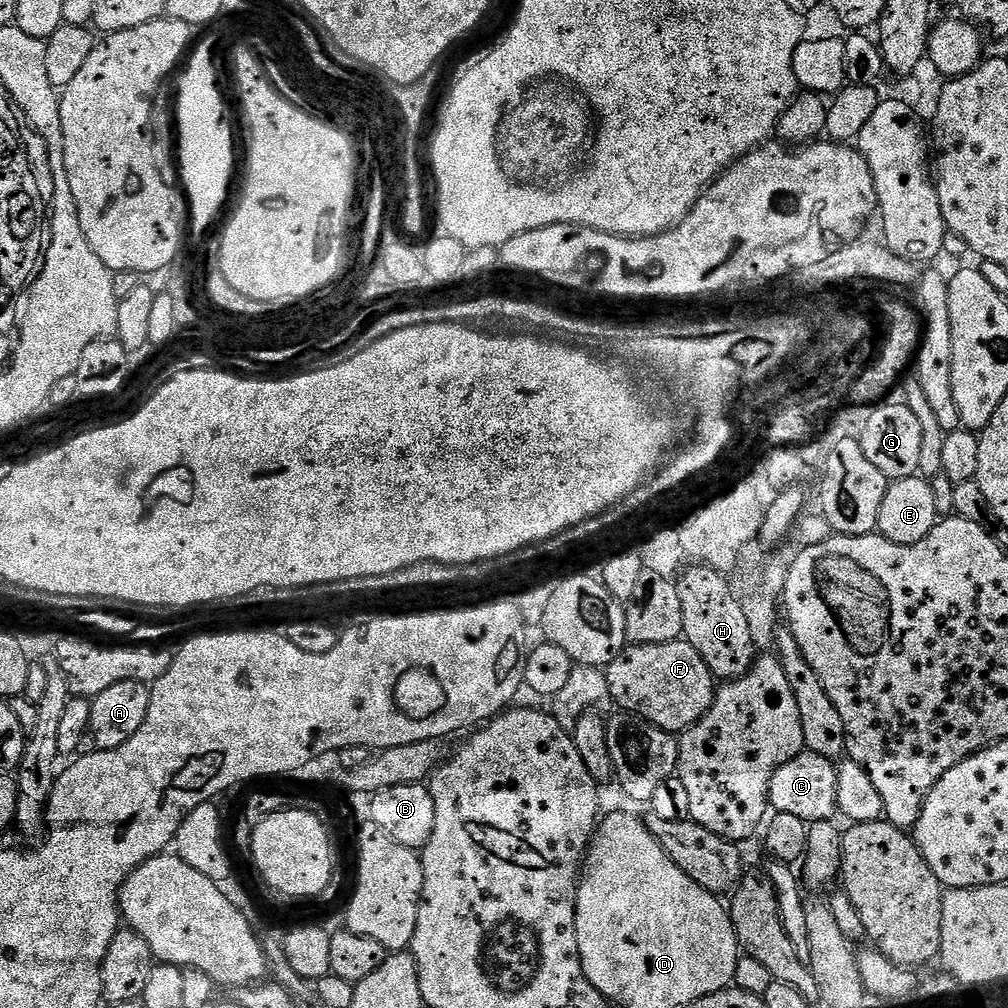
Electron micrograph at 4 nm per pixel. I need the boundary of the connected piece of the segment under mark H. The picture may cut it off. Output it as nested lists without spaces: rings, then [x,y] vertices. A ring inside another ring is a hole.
[[[693,563],[676,580],[678,598],[682,598],[682,626],[688,644],[702,654],[702,662],[717,681],[737,680],[748,674],[758,659],[758,646],[750,635],[746,614],[742,614],[740,596],[732,589],[725,573],[709,564]]]

